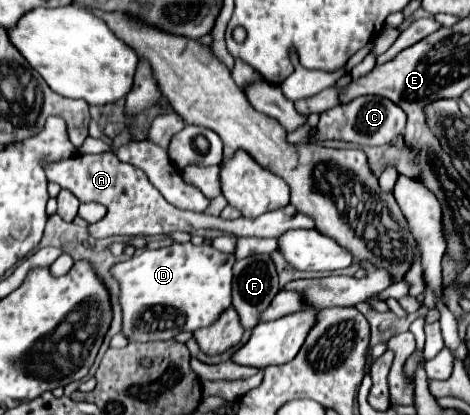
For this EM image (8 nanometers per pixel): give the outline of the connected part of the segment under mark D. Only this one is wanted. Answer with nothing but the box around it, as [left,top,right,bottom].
[110,243,234,341]

